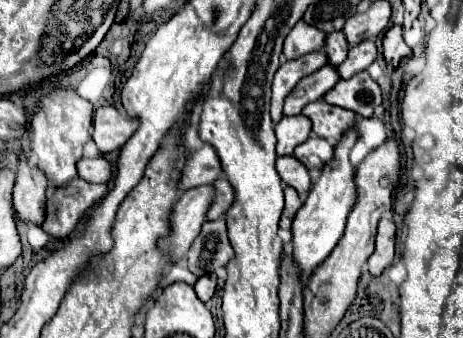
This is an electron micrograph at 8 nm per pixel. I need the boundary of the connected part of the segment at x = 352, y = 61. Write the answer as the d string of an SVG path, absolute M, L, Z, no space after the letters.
M363 40L357 46L353 46L349 50L349 56L343 64L339 64L339 76L343 76L345 80L351 78L353 74L367 70L377 58L377 44L373 40Z

